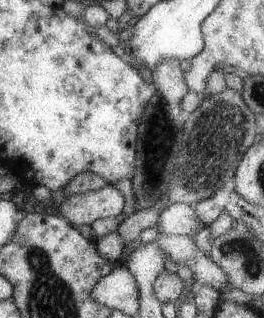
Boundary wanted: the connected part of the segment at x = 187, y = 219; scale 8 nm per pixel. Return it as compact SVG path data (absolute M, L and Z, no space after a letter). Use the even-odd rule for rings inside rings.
M172 203L156 216L158 233L165 235L194 235L199 230L194 209L184 203Z

